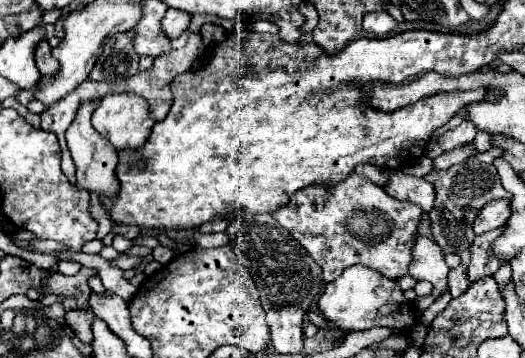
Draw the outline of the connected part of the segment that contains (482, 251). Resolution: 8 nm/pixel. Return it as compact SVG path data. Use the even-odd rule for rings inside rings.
M502 228L486 232L486 234L480 234L472 242L472 246L470 246L470 262L466 266L466 276L468 276L470 284L474 284L476 280L480 280L484 276L494 276L494 272L502 266L500 260L490 256L490 244L500 236L500 232L502 232Z

